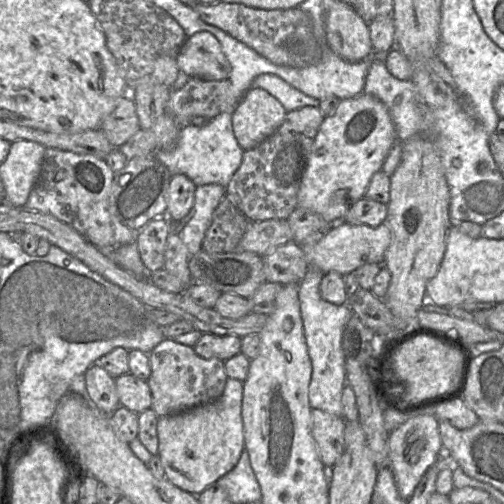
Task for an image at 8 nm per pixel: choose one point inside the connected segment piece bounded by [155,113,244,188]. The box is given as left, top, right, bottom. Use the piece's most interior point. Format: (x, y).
(210, 154)

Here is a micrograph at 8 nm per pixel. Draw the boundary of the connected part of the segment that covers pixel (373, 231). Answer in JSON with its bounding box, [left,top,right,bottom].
[302,223,391,276]

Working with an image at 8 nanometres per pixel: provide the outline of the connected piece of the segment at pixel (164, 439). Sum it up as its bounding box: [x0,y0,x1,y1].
[158,377,245,496]

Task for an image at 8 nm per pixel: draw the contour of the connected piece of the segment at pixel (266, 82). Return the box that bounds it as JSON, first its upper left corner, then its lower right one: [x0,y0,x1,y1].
[251,74,320,113]

